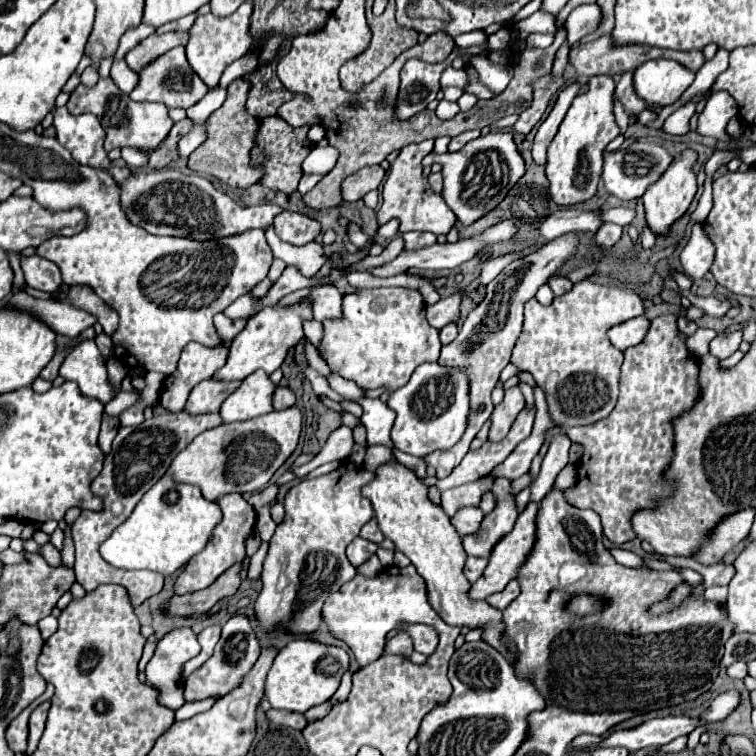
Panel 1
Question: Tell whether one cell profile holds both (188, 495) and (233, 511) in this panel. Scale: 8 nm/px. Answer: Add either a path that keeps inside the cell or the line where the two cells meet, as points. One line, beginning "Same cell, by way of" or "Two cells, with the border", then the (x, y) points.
Two cells, with the border (184, 567), (196, 554), (204, 550), (214, 528), (222, 521), (223, 514), (216, 501)

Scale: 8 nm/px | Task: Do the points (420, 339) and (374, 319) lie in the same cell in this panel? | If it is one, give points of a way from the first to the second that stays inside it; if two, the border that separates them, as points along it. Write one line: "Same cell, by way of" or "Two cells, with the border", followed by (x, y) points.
Same cell, by way of (397, 329)

